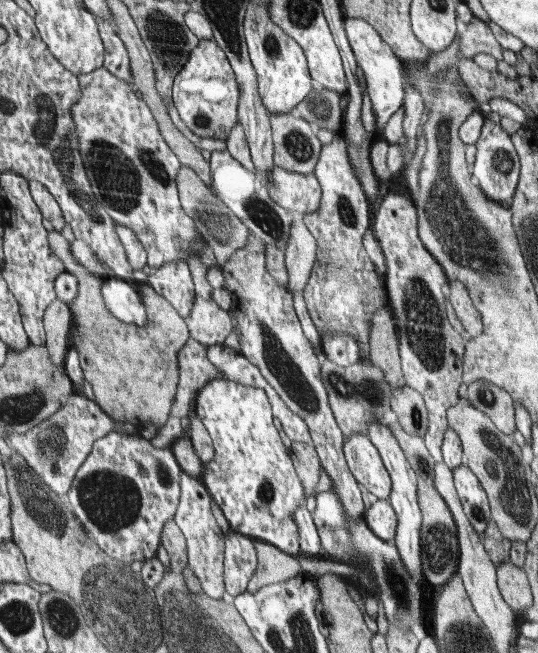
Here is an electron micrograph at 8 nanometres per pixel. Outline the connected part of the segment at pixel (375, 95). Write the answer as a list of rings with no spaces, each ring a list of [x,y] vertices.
[[[345,19],[345,33],[355,56],[358,70],[362,70],[367,91],[371,98],[376,121],[376,138],[384,130],[386,123],[397,111],[402,110],[405,100],[404,62],[393,48],[381,37],[380,33],[367,20]]]

